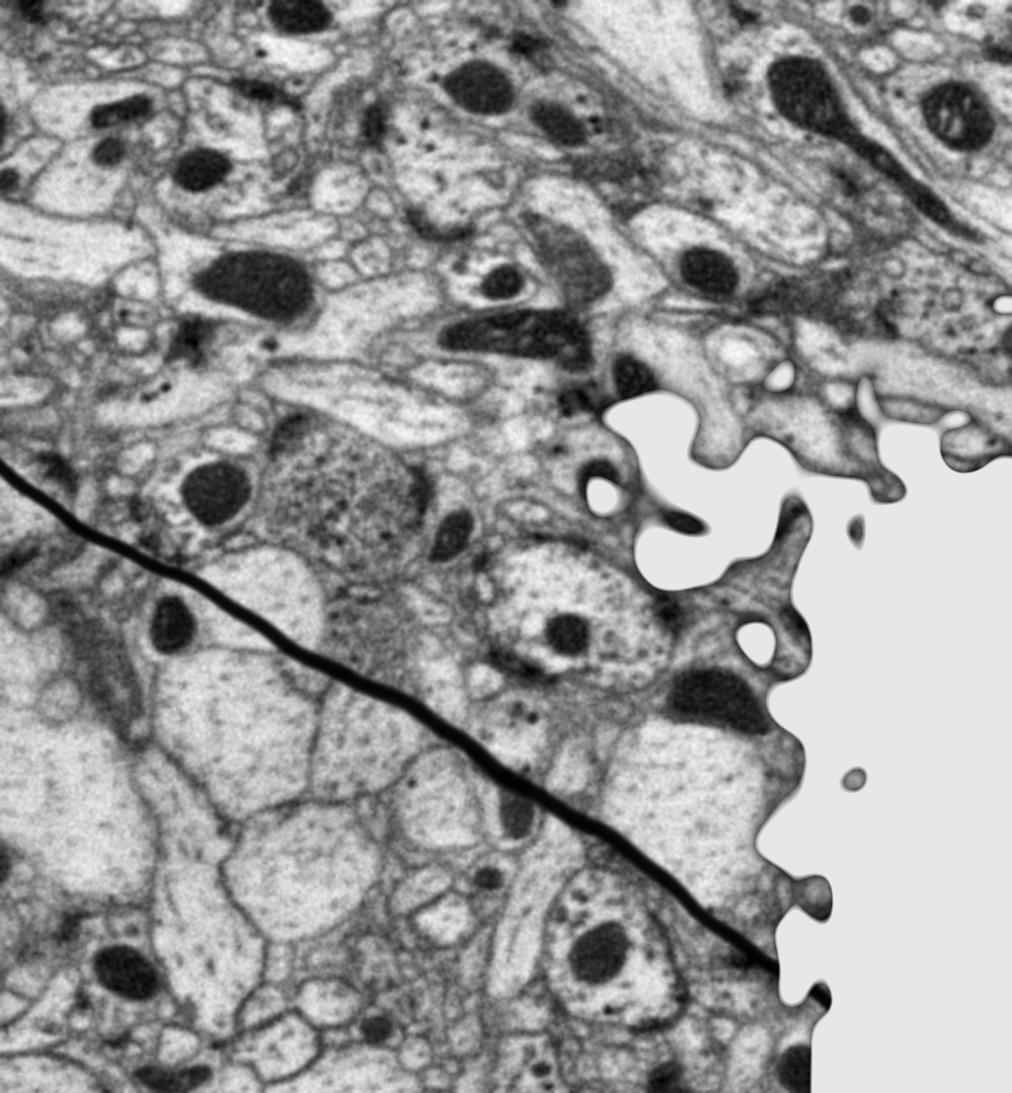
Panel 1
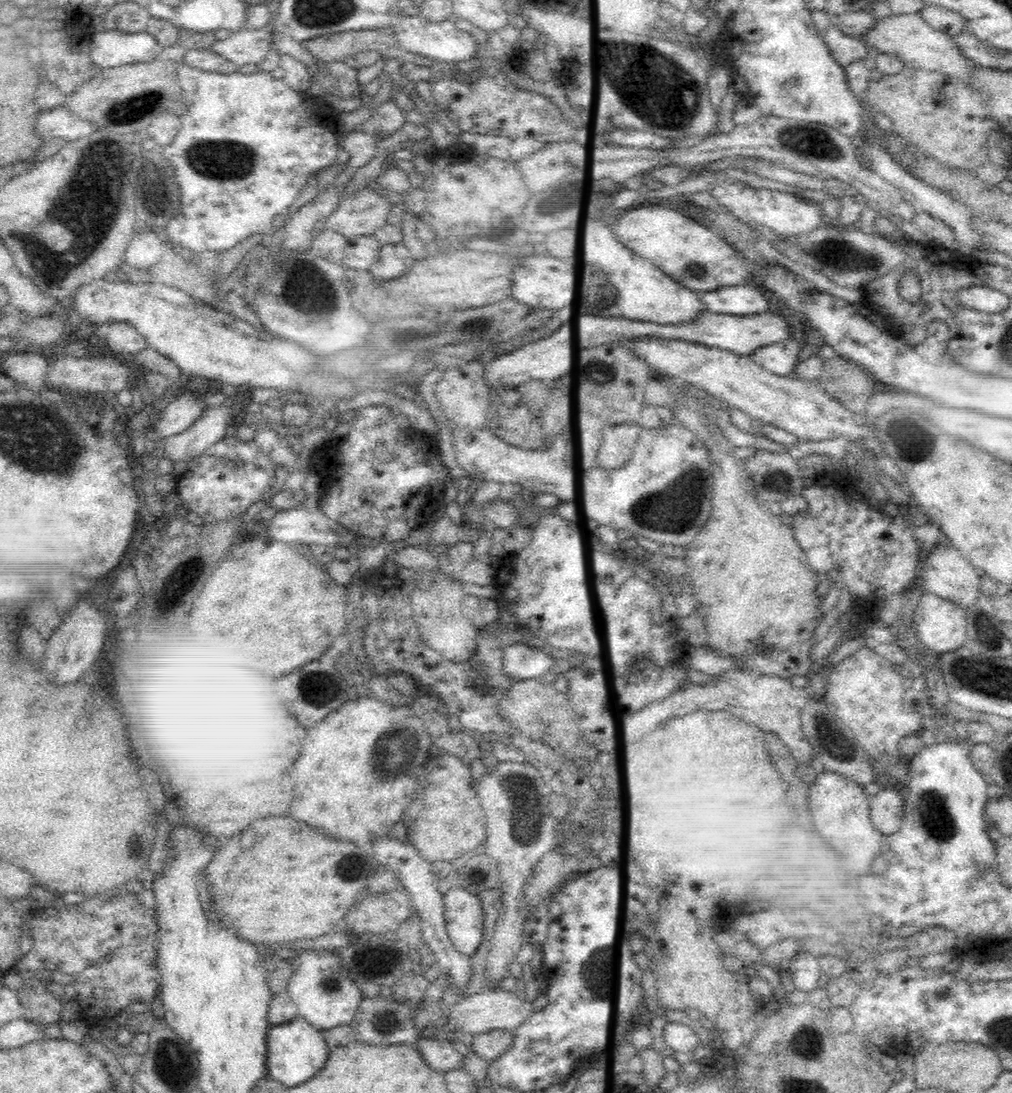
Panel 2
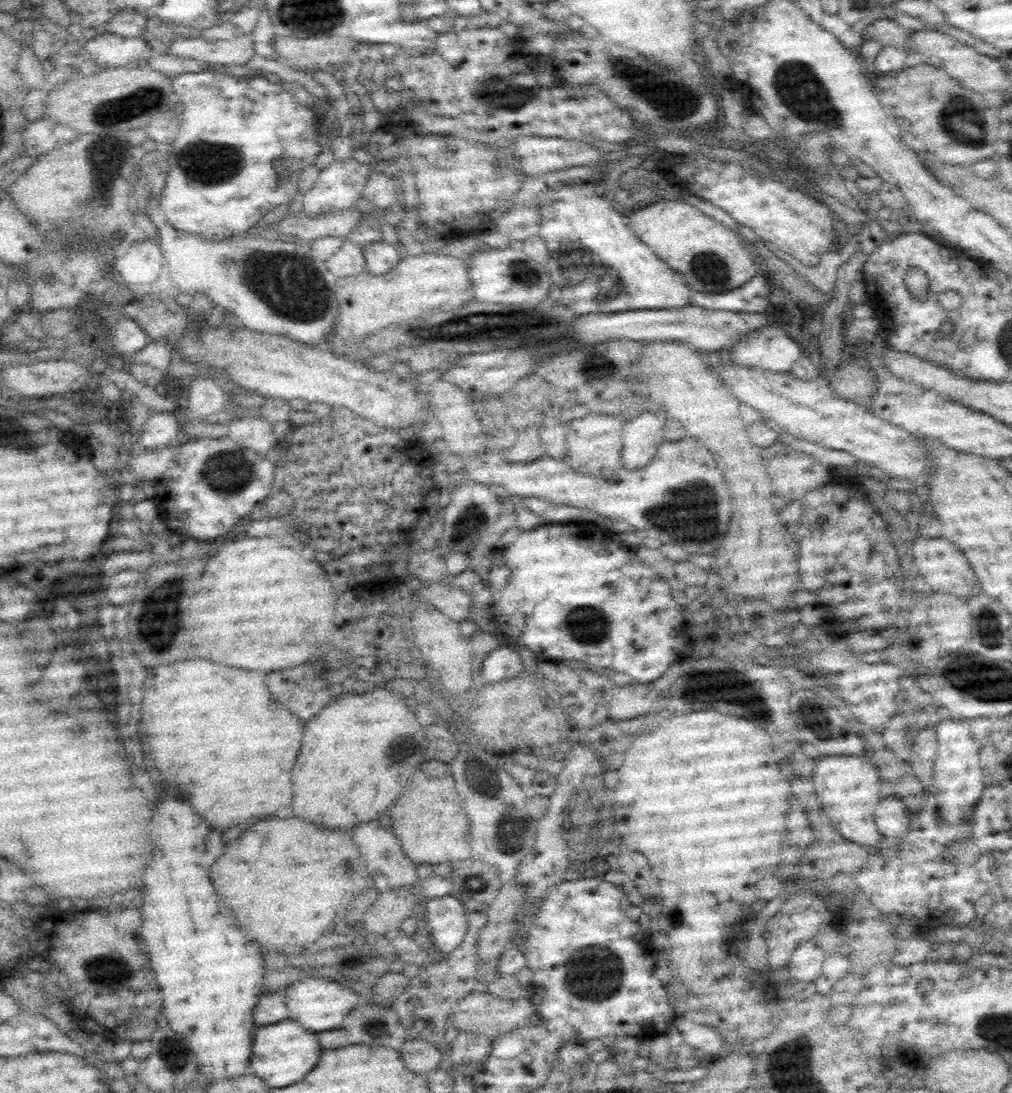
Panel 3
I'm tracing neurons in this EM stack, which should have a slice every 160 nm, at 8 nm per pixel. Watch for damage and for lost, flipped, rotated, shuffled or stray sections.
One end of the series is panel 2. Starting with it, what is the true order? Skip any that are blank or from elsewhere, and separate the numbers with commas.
2, 3, 1

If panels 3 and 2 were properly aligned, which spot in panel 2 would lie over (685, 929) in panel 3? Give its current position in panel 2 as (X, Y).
(672, 929)

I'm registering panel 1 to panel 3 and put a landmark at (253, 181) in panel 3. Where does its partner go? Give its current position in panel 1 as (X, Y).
(250, 186)

